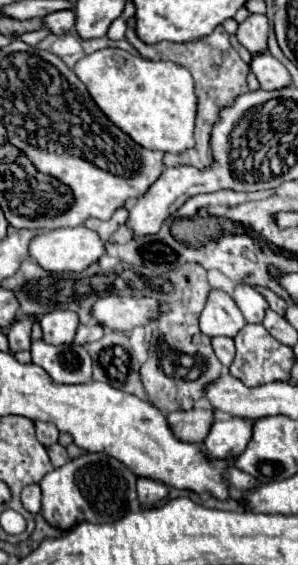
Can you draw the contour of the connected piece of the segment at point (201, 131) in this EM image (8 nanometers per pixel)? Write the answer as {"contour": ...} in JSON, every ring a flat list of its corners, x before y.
{"contour":[[129,18,127,22,127,40,149,60,169,60,175,62,183,68,187,68,193,78,195,78,195,86,197,86,197,98,199,98,199,110,197,110,197,126,195,126,195,148,185,150,183,154,165,154,165,164,167,166,195,166,199,170,209,168,211,164,211,156,209,156,209,136,213,130,213,124,217,124,219,120,219,112,221,108,233,106,233,100,245,92,249,92,247,86,247,74,249,74,249,64,245,64,241,60,241,56,233,50,233,46,229,44,229,34,223,30,223,26,217,26,213,30,213,34,209,34,203,40,197,42,189,42,189,44,173,44,173,42,159,42,159,44,143,44,137,34,135,34,135,20]]}

